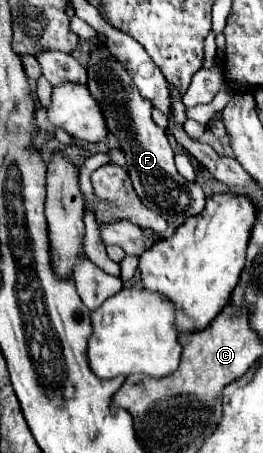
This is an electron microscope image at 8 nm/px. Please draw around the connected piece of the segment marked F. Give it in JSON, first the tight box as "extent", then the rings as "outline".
{"extent":[87,42,205,226],"outline":[[[103,42],[91,46],[87,74],[89,74],[87,88],[91,96],[97,100],[109,132],[117,136],[117,142],[125,152],[127,172],[133,180],[135,192],[141,198],[141,202],[147,204],[147,208],[161,214],[167,222],[173,222],[177,226],[181,226],[187,218],[197,216],[205,208],[205,194],[201,186],[187,182],[177,172],[167,132],[159,128],[151,118],[153,106],[137,92],[137,86],[133,84],[127,68],[119,60],[115,60],[115,56],[111,56],[111,52]]]}

